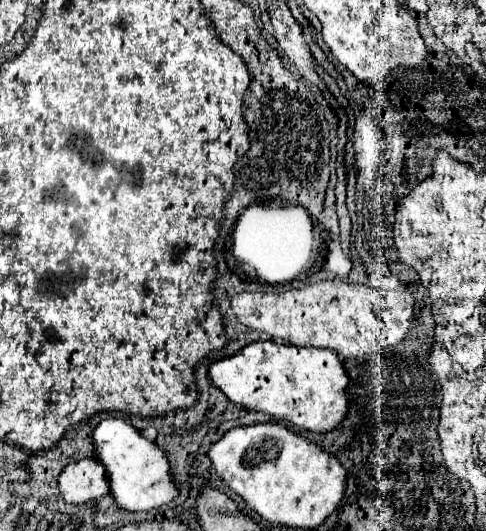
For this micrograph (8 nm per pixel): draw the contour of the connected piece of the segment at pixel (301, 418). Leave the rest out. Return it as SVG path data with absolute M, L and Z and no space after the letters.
M258 340L244 346L230 358L212 362L208 366L208 376L214 382L214 386L222 390L226 398L236 406L270 414L280 422L288 422L298 432L328 432L344 420L344 414L348 410L348 398L346 398L348 374L334 350L296 348L296 346Z

